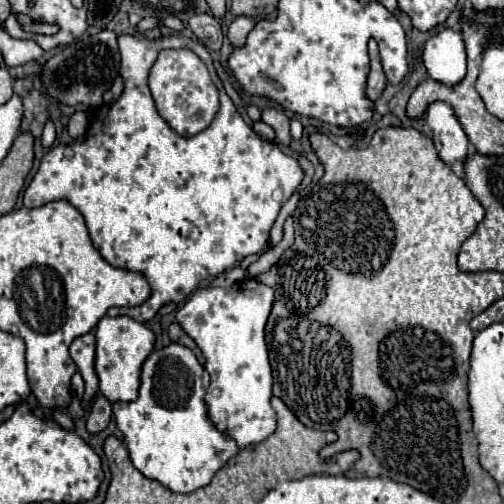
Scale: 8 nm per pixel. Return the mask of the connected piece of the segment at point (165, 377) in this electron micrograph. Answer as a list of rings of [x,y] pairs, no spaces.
[[[170,342],[144,360],[138,398],[112,406],[132,464],[146,478],[160,482],[172,492],[194,492],[206,486],[238,454],[236,442],[208,418],[208,406],[204,402],[208,384],[210,376],[192,350]]]

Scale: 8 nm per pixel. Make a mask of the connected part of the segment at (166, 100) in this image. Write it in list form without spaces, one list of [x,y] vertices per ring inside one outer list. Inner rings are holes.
[[[162,50],[150,72],[150,90],[160,116],[180,136],[194,136],[208,128],[220,108],[218,90],[208,68],[192,50]]]

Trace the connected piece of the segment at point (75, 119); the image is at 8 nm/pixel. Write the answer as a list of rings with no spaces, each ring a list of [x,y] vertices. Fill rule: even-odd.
[[[76,112],[72,118],[70,118],[70,124],[68,124],[68,134],[76,140],[78,136],[86,134],[88,130],[88,118],[84,112]]]

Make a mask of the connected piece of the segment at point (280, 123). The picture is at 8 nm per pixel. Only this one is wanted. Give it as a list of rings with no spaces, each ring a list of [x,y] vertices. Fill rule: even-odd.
[[[266,108],[266,110],[262,112],[262,120],[264,120],[268,126],[274,128],[274,132],[276,132],[274,142],[276,142],[276,144],[284,144],[284,146],[290,144],[290,120],[288,120],[282,112],[278,112],[278,110],[274,110],[274,108]]]

